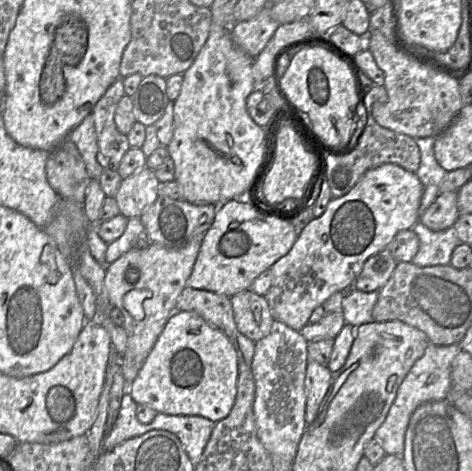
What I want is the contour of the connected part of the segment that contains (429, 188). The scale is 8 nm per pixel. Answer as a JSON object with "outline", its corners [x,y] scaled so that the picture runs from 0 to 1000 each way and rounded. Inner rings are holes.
{"outline":[[[924,291],[877,295],[890,321],[890,348],[881,372],[896,393],[896,412],[888,439],[888,465],[894,452],[922,427],[930,414],[930,397],[945,369],[919,331]]]}

